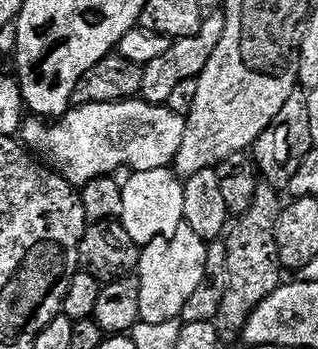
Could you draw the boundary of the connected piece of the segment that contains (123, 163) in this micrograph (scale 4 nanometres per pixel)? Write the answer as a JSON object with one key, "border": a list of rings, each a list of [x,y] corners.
{"border":[[[141,97],[122,99],[118,103],[80,103],[58,119],[47,121],[30,117],[23,122],[20,139],[39,160],[45,161],[72,186],[81,188],[88,181],[113,176],[116,169],[131,167],[133,171],[147,171],[170,167],[176,153],[180,153],[180,141],[184,141],[185,118],[163,105],[146,103]]]}

